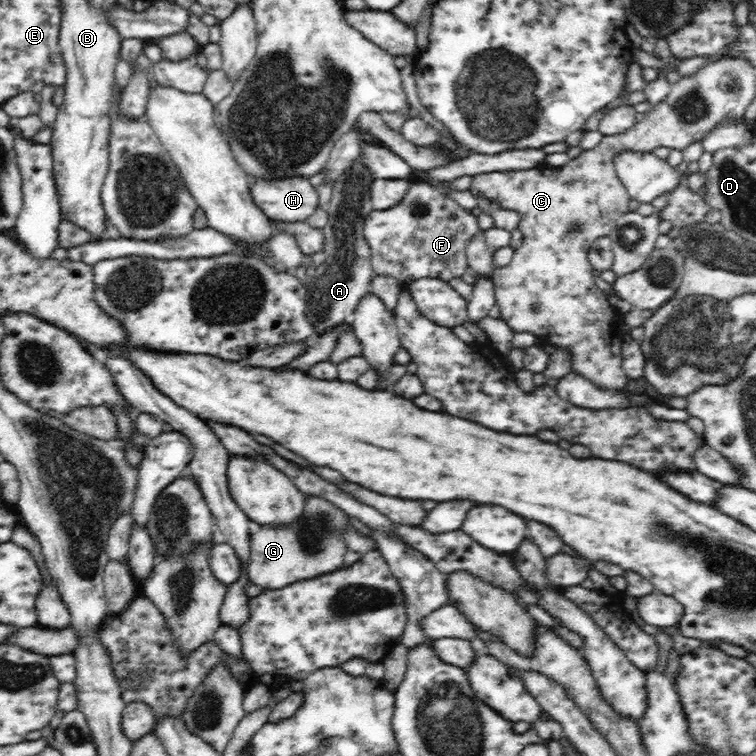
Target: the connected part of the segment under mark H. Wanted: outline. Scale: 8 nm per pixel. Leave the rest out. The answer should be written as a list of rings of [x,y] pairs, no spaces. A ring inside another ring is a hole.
[[[308,177],[284,179],[254,178],[249,183],[249,191],[256,206],[272,221],[293,223],[306,221],[319,207],[317,187],[314,187]]]

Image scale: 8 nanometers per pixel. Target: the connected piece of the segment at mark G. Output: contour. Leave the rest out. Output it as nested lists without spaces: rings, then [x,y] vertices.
[[[307,496],[305,509],[302,510],[301,518],[294,524],[280,524],[280,526],[264,526],[256,524],[250,532],[250,563],[247,569],[249,580],[268,590],[278,590],[294,582],[316,578],[326,574],[334,573],[343,566],[344,554],[347,551],[347,544],[343,539],[345,528],[350,525],[352,516],[346,514],[334,505],[320,497]]]

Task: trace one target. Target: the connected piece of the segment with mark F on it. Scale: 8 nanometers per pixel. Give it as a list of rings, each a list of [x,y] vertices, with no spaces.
[[[413,180],[406,196],[399,204],[386,210],[372,210],[366,216],[364,237],[371,248],[371,263],[376,275],[394,277],[400,288],[406,289],[414,280],[421,278],[438,278],[449,282],[469,272],[465,246],[476,234],[480,234],[478,217],[468,209],[458,206],[451,198],[440,192],[440,189],[428,182]]]

